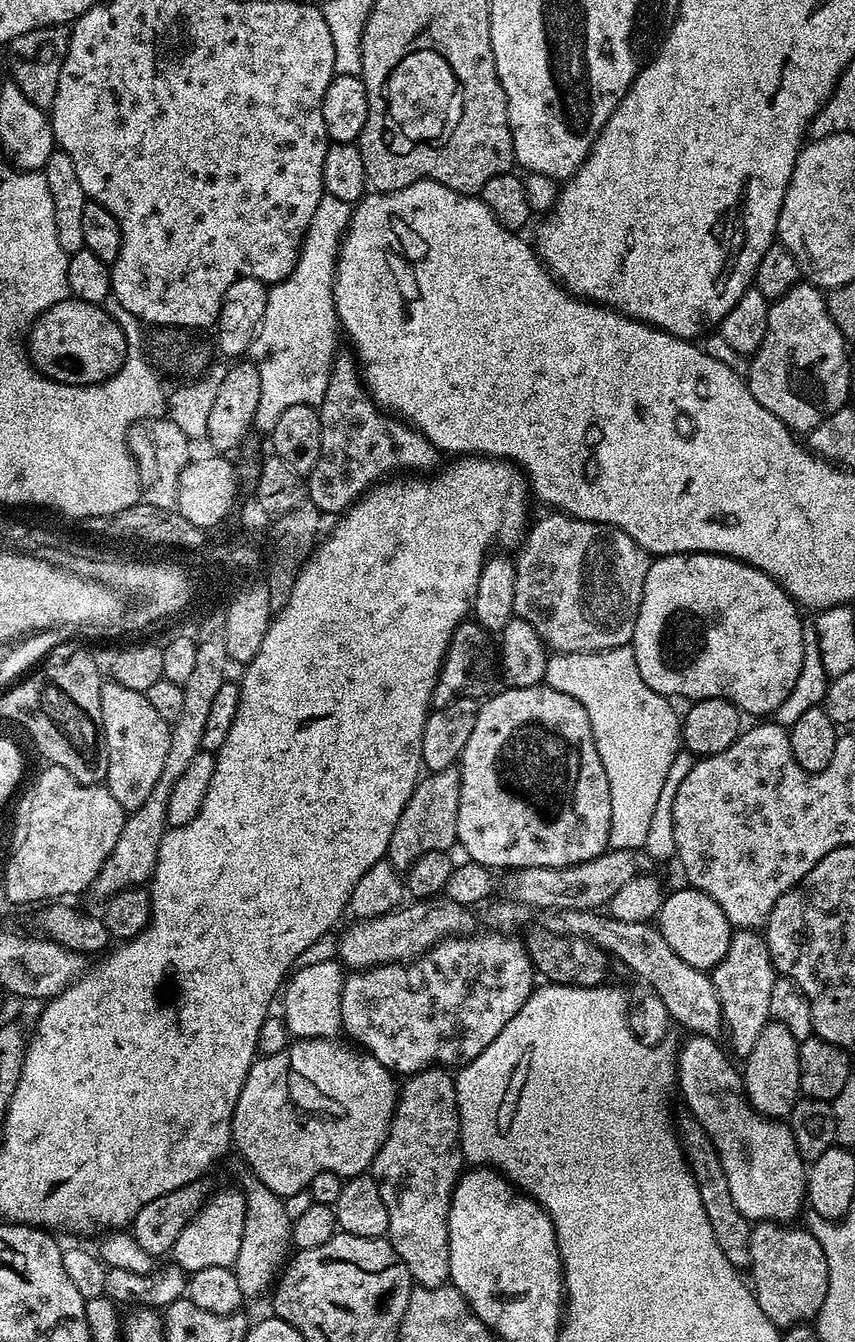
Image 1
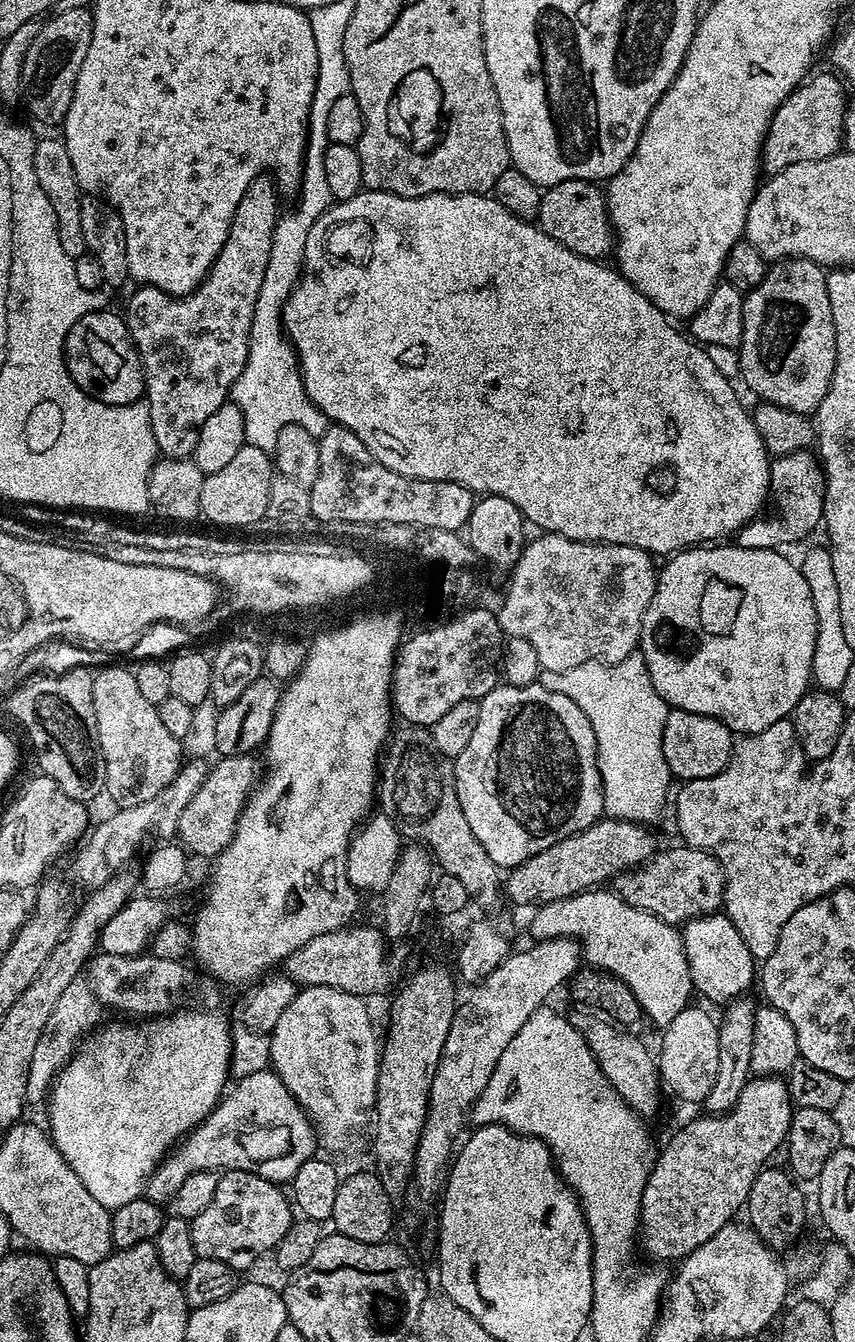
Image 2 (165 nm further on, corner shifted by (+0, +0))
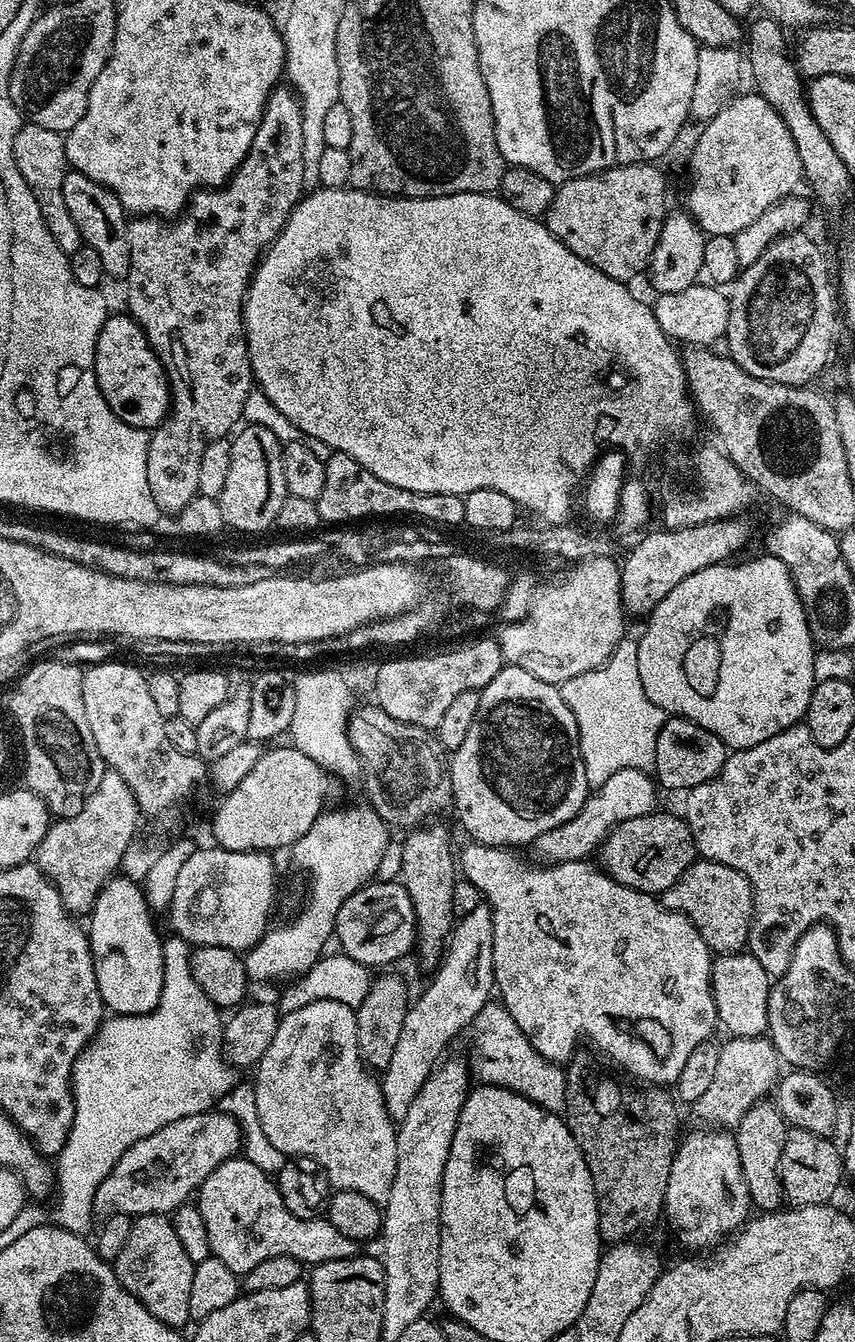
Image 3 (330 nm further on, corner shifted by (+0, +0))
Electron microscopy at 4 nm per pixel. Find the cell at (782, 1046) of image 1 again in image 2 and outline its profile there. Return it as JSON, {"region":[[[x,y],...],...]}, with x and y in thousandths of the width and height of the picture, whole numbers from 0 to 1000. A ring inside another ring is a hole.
{"region":[[[884,802],[863,815],[863,821],[853,829],[822,830],[815,835],[800,838],[781,849],[777,856],[763,865],[756,884],[751,887],[749,896],[749,914],[746,924],[767,939],[794,940],[806,936],[821,925],[835,923],[844,914],[862,908],[861,902],[875,896],[877,884],[889,871],[922,849],[929,823],[922,814],[920,807],[912,802]]]}

